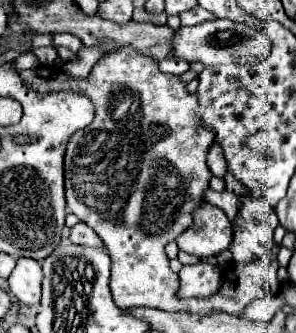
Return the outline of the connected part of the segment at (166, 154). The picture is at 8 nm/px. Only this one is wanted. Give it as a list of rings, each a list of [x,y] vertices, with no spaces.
[[[124,46],[124,50],[112,50],[112,54],[104,54],[96,66],[92,68],[88,78],[68,78],[62,70],[50,66],[38,66],[32,70],[24,70],[22,80],[26,86],[38,92],[58,92],[72,90],[86,94],[96,106],[96,118],[92,124],[68,140],[66,148],[66,202],[68,210],[78,216],[78,220],[86,222],[104,242],[112,258],[112,280],[110,288],[114,294],[114,302],[122,310],[130,308],[158,308],[166,312],[188,310],[194,314],[244,314],[244,308],[268,294],[276,294],[280,290],[278,280],[278,250],[280,244],[274,244],[264,258],[258,258],[250,264],[240,264],[240,270],[226,270],[224,282],[214,296],[204,299],[178,298],[180,280],[178,274],[170,270],[168,256],[164,246],[182,234],[186,226],[192,226],[192,210],[202,204],[202,194],[208,188],[208,180],[212,172],[206,164],[208,148],[214,142],[214,132],[206,130],[200,122],[198,114],[198,94],[190,94],[186,90],[186,82],[180,76],[164,74],[158,68],[158,62],[152,58],[144,58],[144,54],[136,54],[132,46]]]

